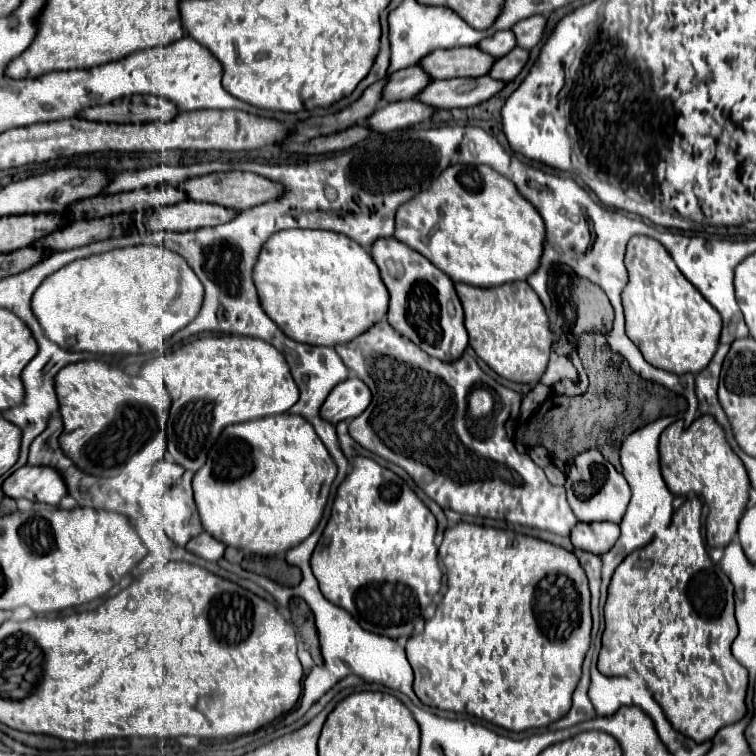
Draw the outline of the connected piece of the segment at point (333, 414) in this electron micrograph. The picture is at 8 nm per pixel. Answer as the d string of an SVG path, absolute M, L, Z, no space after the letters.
M356 376L340 382L320 408L320 416L332 424L360 416L372 400L372 392Z

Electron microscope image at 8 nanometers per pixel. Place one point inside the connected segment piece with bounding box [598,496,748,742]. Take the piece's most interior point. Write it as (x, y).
(668, 619)

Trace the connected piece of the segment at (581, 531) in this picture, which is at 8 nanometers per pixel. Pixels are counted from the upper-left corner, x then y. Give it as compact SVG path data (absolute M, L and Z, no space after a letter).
M578 522L570 534L574 548L582 548L594 554L608 552L618 540L618 536L620 536L618 524L610 524L610 522L592 522L592 524Z

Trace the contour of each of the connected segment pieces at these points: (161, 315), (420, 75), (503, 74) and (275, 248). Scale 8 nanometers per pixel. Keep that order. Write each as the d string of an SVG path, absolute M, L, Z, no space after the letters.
M128 246L128 248L110 250L106 254L94 254L94 256L88 256L88 258L82 258L82 260L74 260L68 266L60 268L58 272L50 274L40 284L40 288L34 292L32 310L34 310L36 318L40 320L46 336L52 342L56 342L58 346L66 348L66 350L80 350L80 352L94 352L94 354L148 354L148 352L158 350L164 344L166 338L170 338L178 330L186 328L198 316L198 312L202 308L202 296L204 296L202 282L198 280L194 270L188 266L188 262L180 254L176 254L176 252L172 252L172 250L164 248L164 246Z
M420 66L404 68L402 72L396 72L390 76L390 82L384 88L384 100L394 102L394 100L416 98L418 92L422 92L422 88L430 84L430 80L432 78Z
M514 48L512 52L508 52L506 56L502 56L502 58L498 58L494 62L494 68L490 70L490 76L496 78L496 80L510 82L510 80L514 80L522 72L522 68L526 66L528 58L530 58L528 50Z
M280 230L270 236L254 266L254 284L264 312L280 330L292 340L312 346L338 346L358 338L386 316L390 300L372 254L348 236L328 230Z

